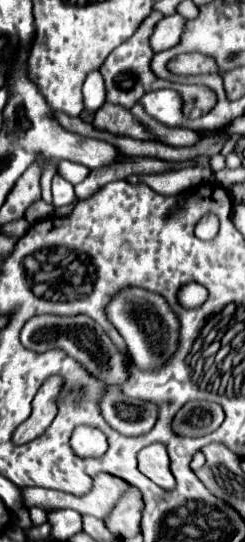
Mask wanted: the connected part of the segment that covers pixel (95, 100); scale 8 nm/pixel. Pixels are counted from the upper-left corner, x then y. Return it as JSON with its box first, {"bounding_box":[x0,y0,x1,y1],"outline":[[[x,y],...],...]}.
{"bounding_box":[83,72,105,112],"outline":[[[91,72],[83,84],[83,104],[85,112],[95,112],[105,102],[105,84],[99,72]]]}

